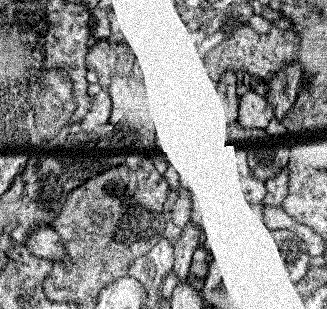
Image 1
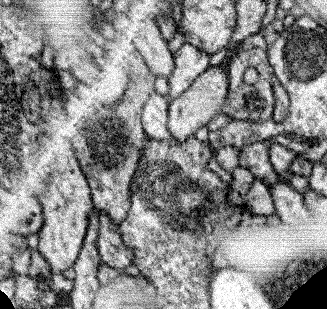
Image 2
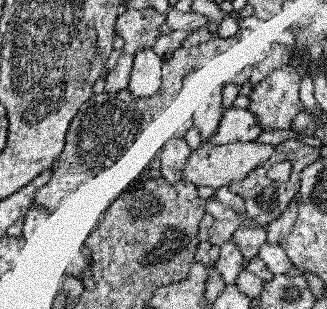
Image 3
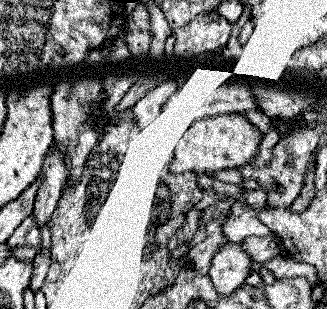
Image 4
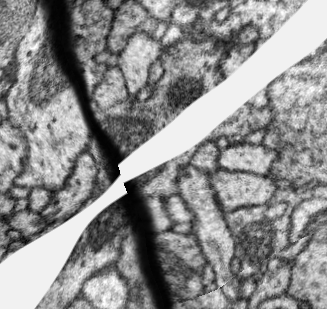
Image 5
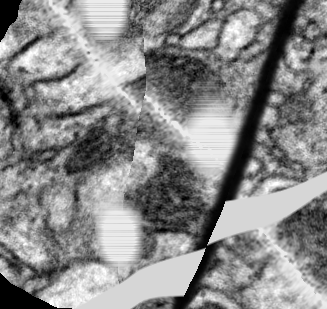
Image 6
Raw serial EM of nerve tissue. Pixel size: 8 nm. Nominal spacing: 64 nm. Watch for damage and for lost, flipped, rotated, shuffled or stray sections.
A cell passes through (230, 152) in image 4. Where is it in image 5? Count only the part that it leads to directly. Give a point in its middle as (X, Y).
(236, 189)

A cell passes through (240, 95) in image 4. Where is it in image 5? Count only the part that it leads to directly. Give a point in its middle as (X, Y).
(240, 157)

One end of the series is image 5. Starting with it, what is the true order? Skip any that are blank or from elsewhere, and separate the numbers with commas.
5, 6, 1, 3, 2, 4

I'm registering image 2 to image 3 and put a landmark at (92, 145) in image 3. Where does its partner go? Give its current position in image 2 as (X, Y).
(108, 160)

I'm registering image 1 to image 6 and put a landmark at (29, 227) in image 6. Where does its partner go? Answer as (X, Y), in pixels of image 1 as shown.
(45, 291)

